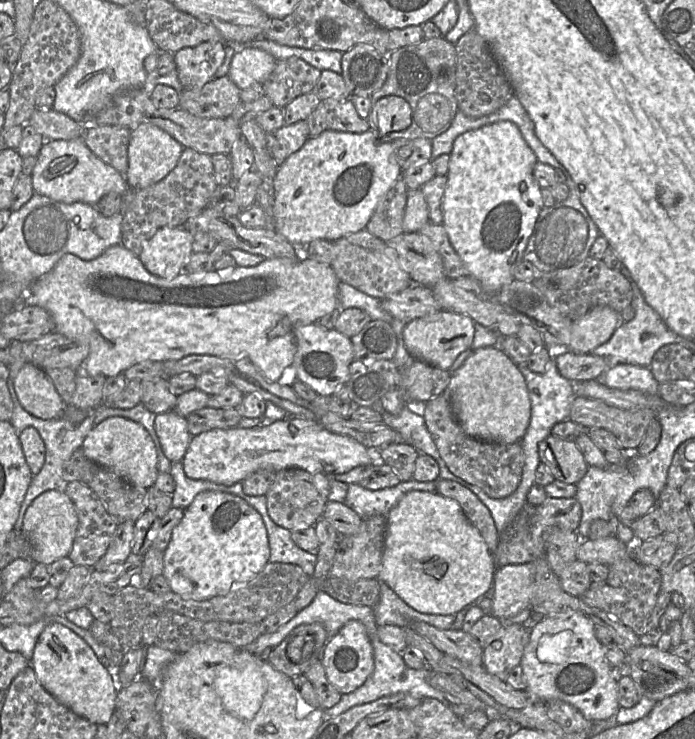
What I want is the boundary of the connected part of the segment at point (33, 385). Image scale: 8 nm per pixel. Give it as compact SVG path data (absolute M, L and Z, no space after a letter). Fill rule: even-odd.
M12 362L8 369L24 410L42 420L62 417L67 405L43 369L29 362Z

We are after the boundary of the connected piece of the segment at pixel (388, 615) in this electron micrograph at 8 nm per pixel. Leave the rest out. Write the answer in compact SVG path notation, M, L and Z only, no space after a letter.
M379 581L380 599L374 609L374 617L378 626L396 625L409 627L414 621L422 621L429 625L446 625L455 615L425 614L407 605L385 582Z

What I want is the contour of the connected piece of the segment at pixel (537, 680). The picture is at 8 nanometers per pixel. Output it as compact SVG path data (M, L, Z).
M565 613L545 617L532 615L528 626L529 641L521 657L520 665L527 684L527 692L535 699L547 703L562 700L577 708L590 721L615 717L620 706L617 700L618 681L614 669L609 665L605 645L595 636L594 622L580 613Z

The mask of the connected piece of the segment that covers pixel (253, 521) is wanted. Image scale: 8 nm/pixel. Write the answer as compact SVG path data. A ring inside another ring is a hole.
M203 491L184 510L181 522L174 528L168 547L164 551L162 575L171 591L186 600L207 600L224 596L253 580L269 563L270 547L267 531L260 514L244 499L236 495Z

